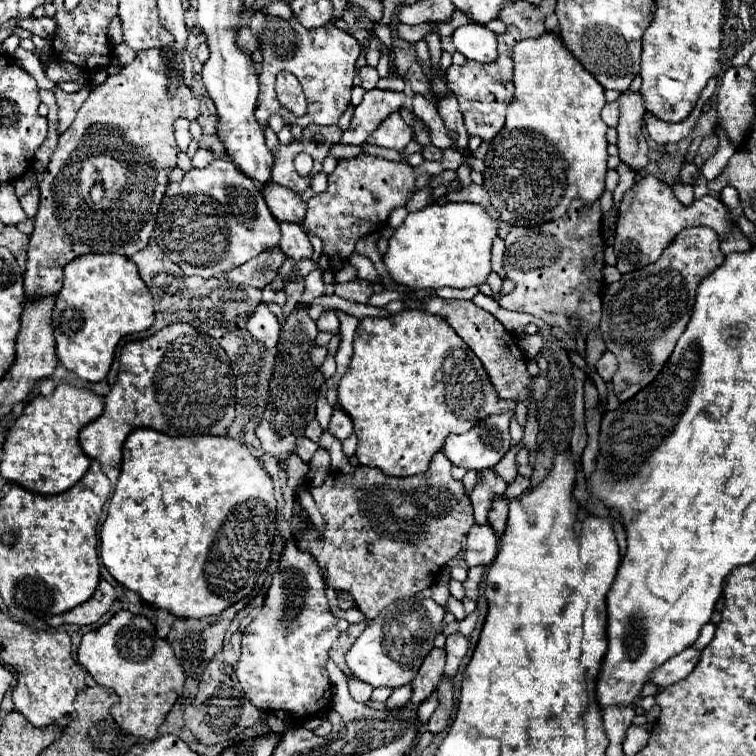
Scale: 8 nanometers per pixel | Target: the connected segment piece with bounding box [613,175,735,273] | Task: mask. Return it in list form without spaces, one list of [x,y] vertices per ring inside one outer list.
[[[643,175],[621,199],[617,209],[617,227],[615,227],[615,255],[617,255],[617,269],[621,273],[645,267],[659,259],[663,249],[675,239],[681,229],[707,225],[717,231],[719,237],[729,237],[735,233],[735,223],[731,221],[727,207],[711,197],[705,195],[691,205],[681,205],[673,195],[673,189],[657,179],[655,175]]]

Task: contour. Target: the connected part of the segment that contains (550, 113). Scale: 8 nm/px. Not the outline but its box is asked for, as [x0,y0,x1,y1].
[485,31,607,227]

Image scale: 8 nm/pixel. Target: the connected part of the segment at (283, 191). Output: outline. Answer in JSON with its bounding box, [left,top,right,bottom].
[263,181,307,223]

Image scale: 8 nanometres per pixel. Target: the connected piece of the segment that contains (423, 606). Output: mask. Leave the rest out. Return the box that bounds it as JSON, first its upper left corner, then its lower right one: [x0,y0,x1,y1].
[345,599,445,687]

